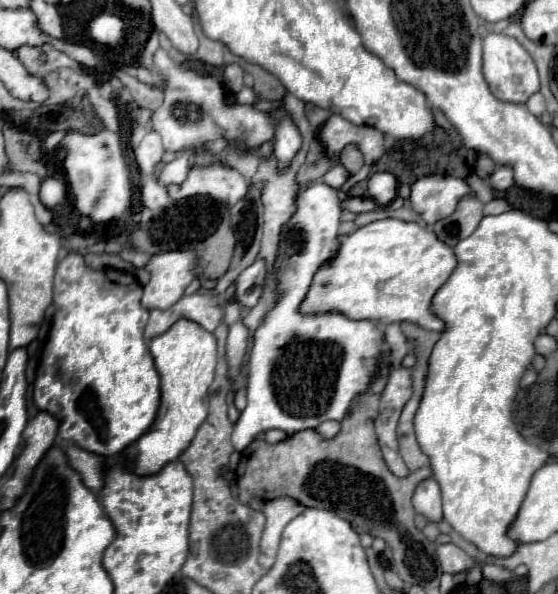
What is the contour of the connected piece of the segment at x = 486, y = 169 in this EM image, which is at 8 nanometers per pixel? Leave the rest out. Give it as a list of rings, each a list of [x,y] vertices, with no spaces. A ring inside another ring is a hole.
[[[478,154],[474,174],[480,176],[480,178],[486,178],[486,176],[490,176],[494,170],[496,170],[496,164],[492,162],[492,158],[490,158],[488,154]]]

